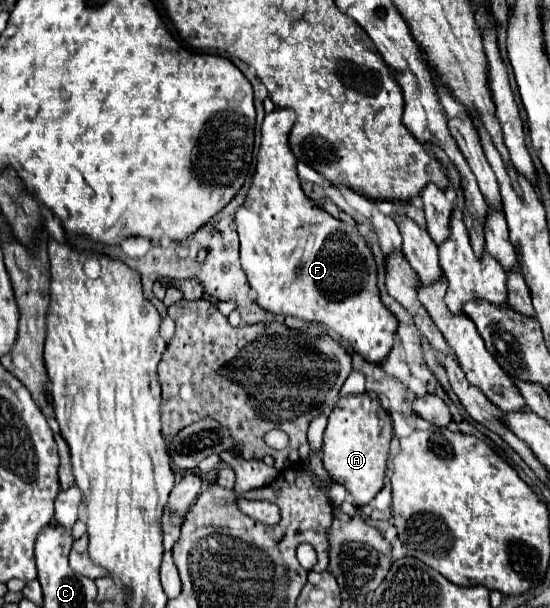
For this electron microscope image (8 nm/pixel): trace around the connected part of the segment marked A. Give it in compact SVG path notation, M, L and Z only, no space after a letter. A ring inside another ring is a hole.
M367 394L341 398L329 414L323 434L323 466L335 482L345 486L359 508L369 504L383 488L391 438L393 426L389 414Z

